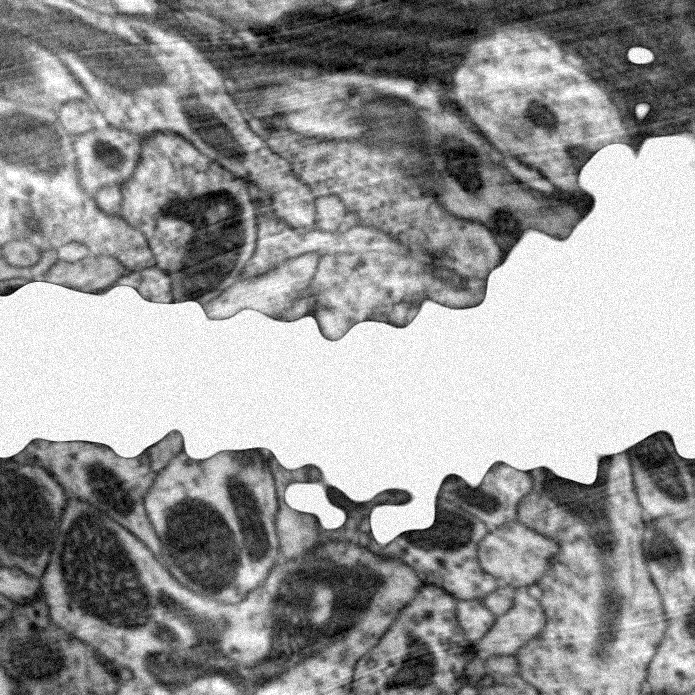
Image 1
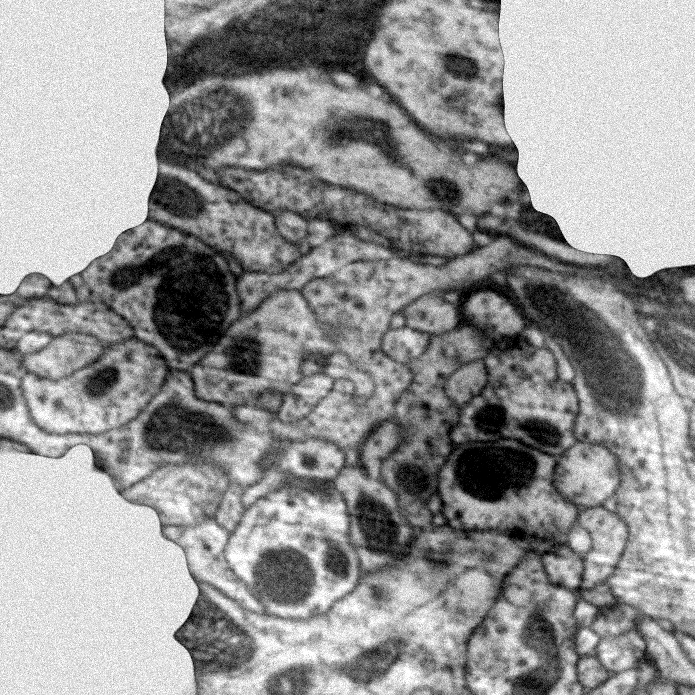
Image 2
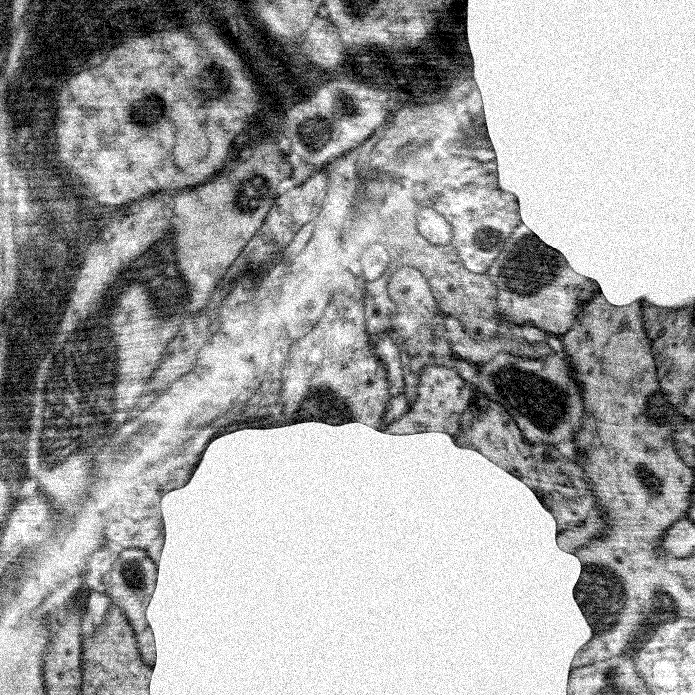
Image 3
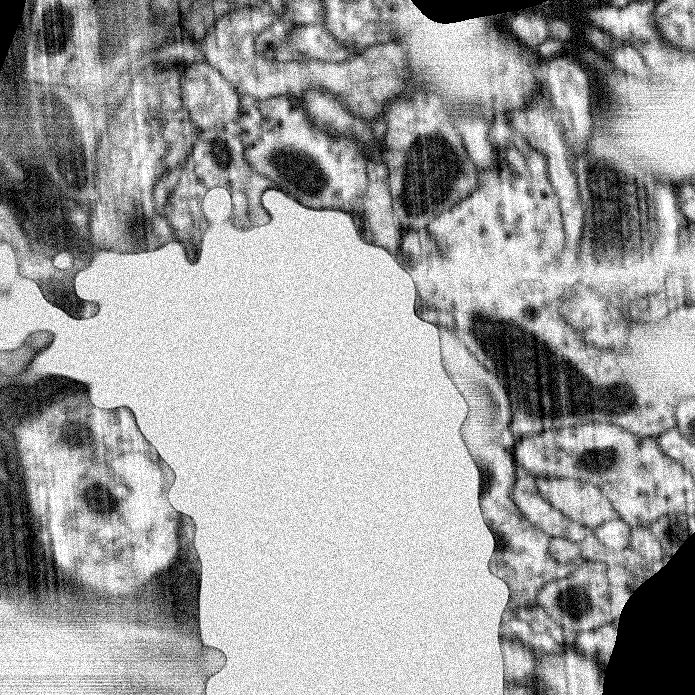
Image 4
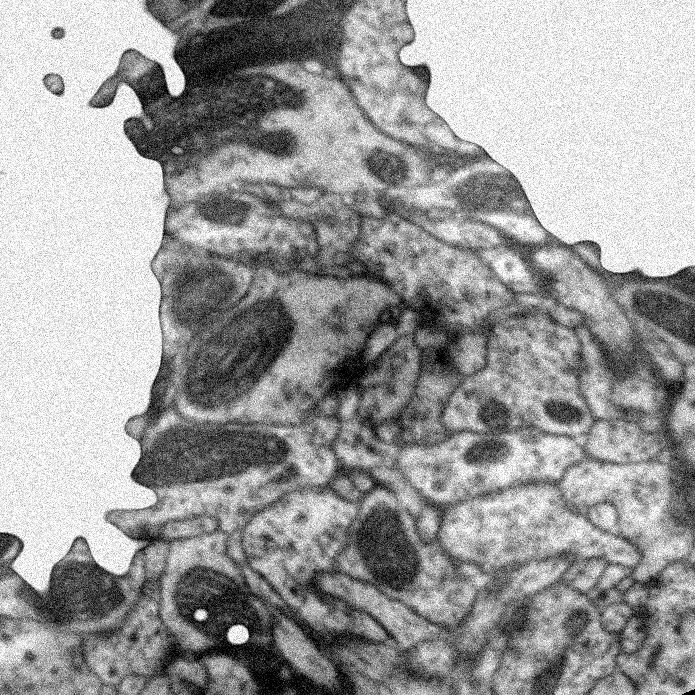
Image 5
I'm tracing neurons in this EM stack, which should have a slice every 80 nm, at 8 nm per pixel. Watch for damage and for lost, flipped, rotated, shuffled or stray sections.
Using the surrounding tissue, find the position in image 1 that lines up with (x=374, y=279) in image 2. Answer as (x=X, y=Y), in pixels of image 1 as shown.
(x=390, y=272)

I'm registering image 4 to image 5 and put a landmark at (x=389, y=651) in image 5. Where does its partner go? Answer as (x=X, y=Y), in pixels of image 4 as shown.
(x=496, y=98)

